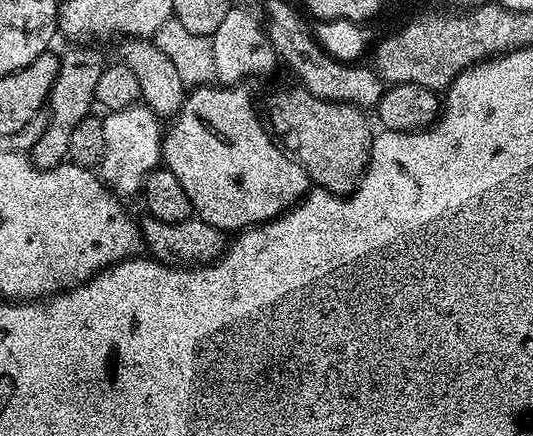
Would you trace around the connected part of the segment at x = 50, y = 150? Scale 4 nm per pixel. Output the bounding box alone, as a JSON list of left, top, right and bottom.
[28,46,104,168]

